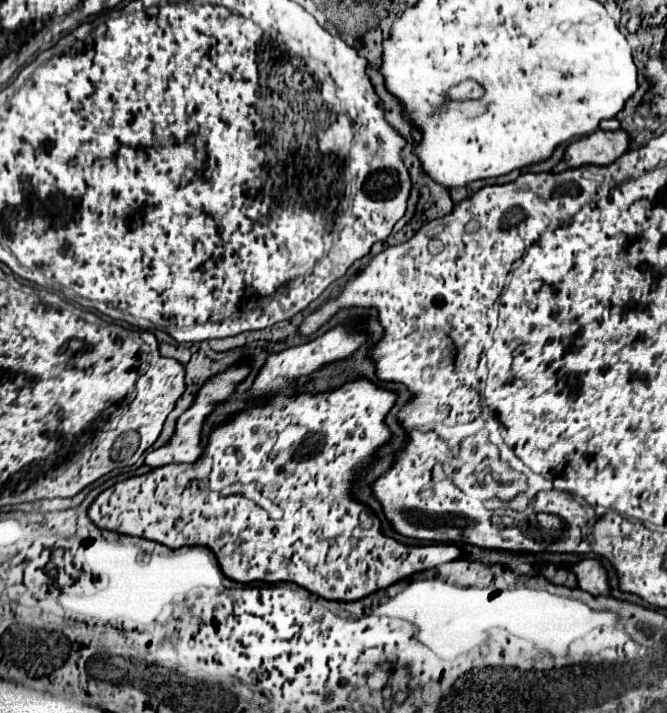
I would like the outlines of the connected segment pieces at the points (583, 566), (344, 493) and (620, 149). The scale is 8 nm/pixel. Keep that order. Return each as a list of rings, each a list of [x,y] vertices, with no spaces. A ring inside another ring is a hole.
[[[583,559],[573,567],[573,571],[583,591],[589,591],[593,597],[607,593],[607,573],[599,561]]]
[[[355,323],[351,327],[337,325],[335,329],[327,331],[325,335],[305,345],[291,347],[271,355],[265,367],[259,371],[251,395],[253,391],[273,393],[273,389],[281,389],[279,395],[275,395],[263,407],[253,407],[243,411],[233,421],[211,433],[209,445],[205,449],[205,457],[209,457],[209,465],[205,469],[207,473],[199,475],[201,473],[199,467],[195,469],[193,465],[173,463],[153,469],[147,475],[131,477],[103,491],[93,501],[89,509],[89,519],[101,529],[111,529],[131,537],[145,537],[163,543],[171,549],[183,545],[205,545],[217,555],[221,571],[233,581],[239,583],[289,581],[329,601],[359,601],[375,593],[377,589],[387,589],[389,585],[413,573],[433,569],[447,561],[455,561],[461,555],[461,551],[455,545],[421,545],[421,547],[401,545],[399,541],[385,537],[381,533],[379,519],[367,507],[363,507],[365,519],[361,519],[361,503],[353,501],[349,495],[351,483],[357,477],[361,477],[363,469],[371,461],[371,455],[391,437],[383,419],[395,401],[395,393],[379,389],[367,379],[357,379],[355,383],[347,383],[333,393],[321,393],[315,397],[313,395],[293,397],[289,391],[283,389],[287,385],[283,385],[281,375],[293,379],[301,377],[303,373],[301,357],[309,359],[309,363],[305,363],[305,373],[303,373],[309,375],[321,365],[325,365],[325,361],[335,361],[351,355],[363,339],[359,333],[353,333],[351,329],[361,329],[361,327],[365,325],[363,323]],[[287,427],[303,427],[303,433],[299,433],[299,439],[295,439],[289,447],[277,451],[275,445],[279,441],[279,435]],[[251,481],[255,481],[257,491],[263,497],[267,497],[269,501],[273,501],[277,507],[283,509],[281,519],[271,519],[265,509],[261,509],[257,503],[241,495],[221,495],[221,489],[225,487],[231,487],[235,483],[249,485]]]
[[[623,129],[617,131],[595,131],[589,137],[573,141],[565,157],[555,165],[551,171],[559,173],[565,169],[573,167],[583,167],[583,165],[611,165],[615,159],[619,159],[629,147],[629,135]]]

